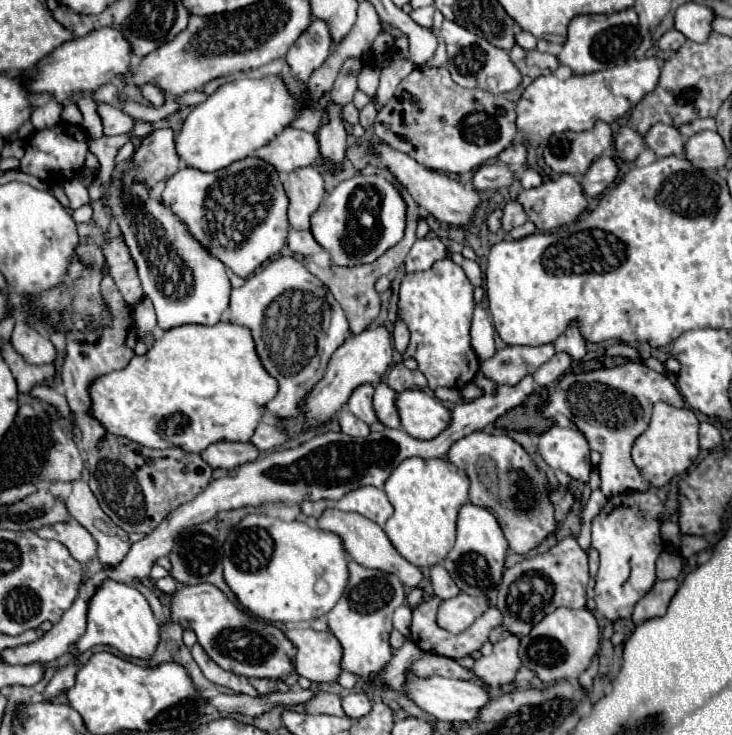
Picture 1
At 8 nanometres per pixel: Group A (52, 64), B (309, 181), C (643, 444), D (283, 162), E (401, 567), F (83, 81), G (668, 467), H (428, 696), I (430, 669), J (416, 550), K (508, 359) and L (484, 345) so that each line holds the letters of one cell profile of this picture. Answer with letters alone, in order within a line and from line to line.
A F
B
C G
D
E
H
I
J
K
L

